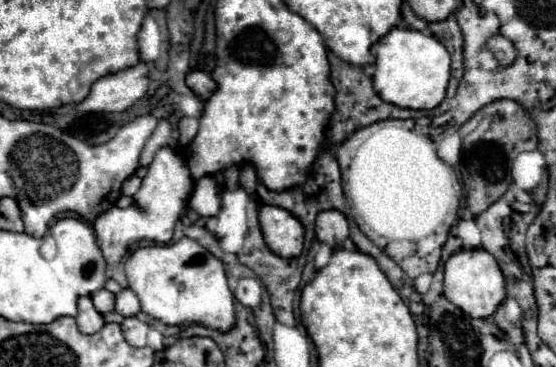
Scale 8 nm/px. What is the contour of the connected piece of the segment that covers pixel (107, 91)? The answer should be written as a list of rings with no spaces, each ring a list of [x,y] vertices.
[[[139,62],[133,68],[103,76],[91,86],[89,96],[77,104],[81,112],[125,112],[139,98],[145,96],[149,86],[147,66]]]

